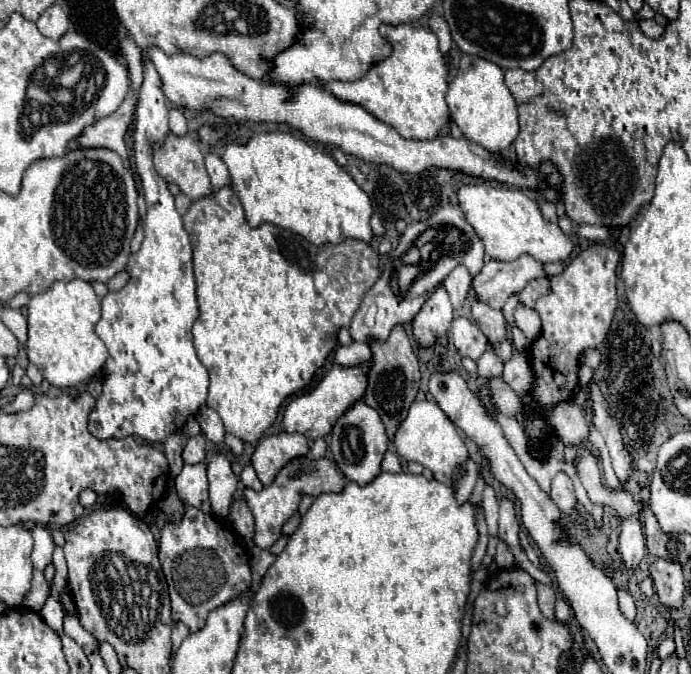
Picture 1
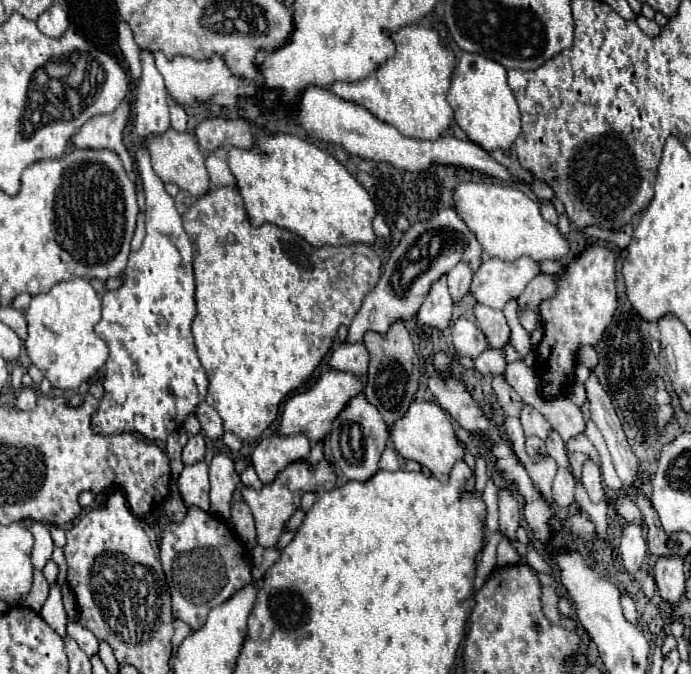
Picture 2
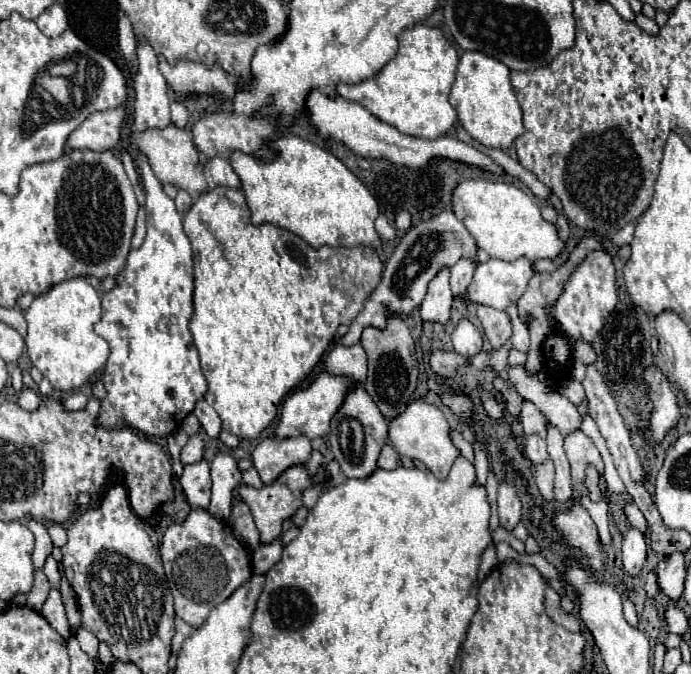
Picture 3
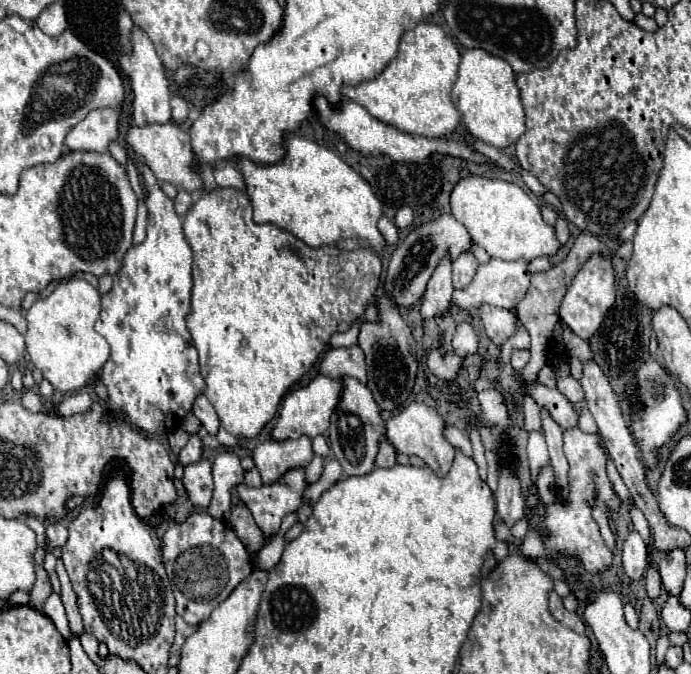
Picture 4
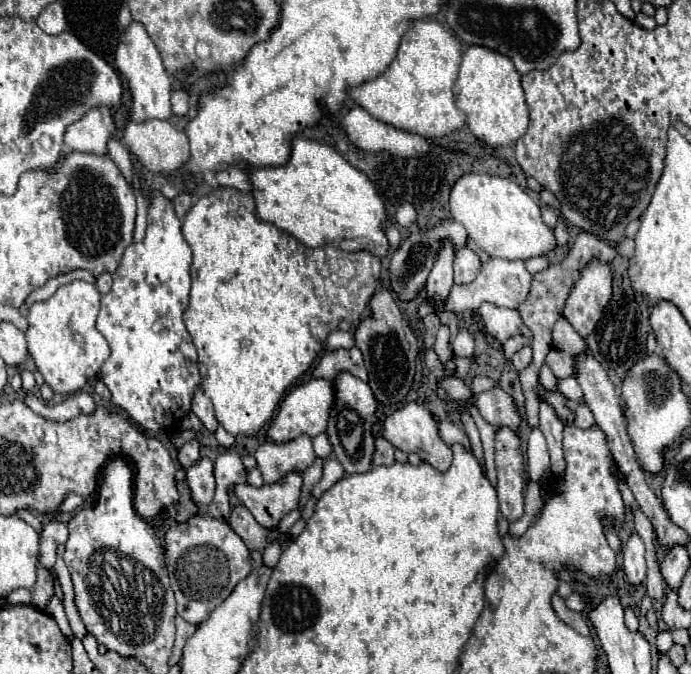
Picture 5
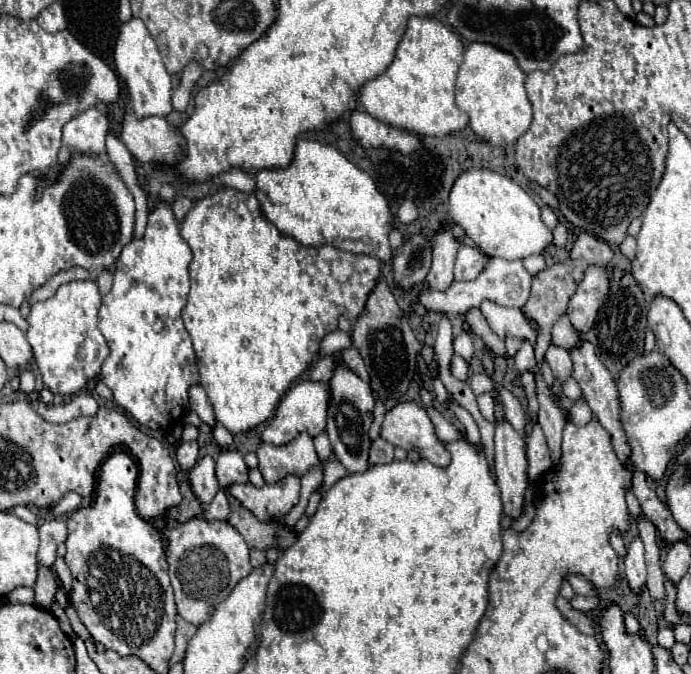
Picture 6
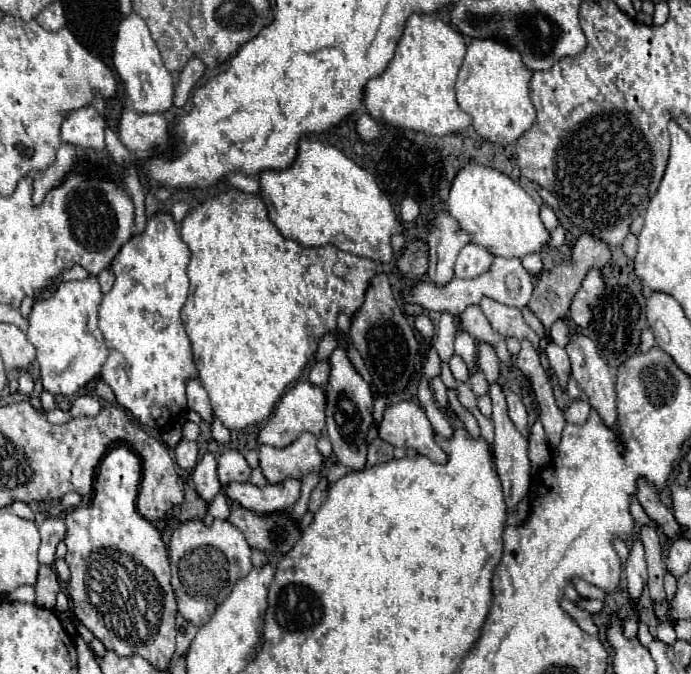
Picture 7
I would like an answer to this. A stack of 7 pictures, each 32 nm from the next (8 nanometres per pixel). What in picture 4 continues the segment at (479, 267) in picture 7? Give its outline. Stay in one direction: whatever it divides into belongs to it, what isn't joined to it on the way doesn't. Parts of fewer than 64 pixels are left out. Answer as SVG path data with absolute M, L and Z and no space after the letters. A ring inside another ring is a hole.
M462 254L452 264L452 286L456 290L462 290L464 286L468 286L468 282L472 282L472 278L474 278L476 268L478 268L478 262L476 262L474 254Z

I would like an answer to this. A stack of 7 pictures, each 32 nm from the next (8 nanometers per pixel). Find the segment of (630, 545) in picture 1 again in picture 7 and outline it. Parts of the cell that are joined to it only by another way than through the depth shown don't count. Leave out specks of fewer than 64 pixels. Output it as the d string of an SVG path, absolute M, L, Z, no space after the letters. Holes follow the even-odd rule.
M636 540L630 548L630 556L626 562L626 580L628 580L628 592L634 600L640 598L642 588L646 584L646 562L644 562L644 546L640 540Z

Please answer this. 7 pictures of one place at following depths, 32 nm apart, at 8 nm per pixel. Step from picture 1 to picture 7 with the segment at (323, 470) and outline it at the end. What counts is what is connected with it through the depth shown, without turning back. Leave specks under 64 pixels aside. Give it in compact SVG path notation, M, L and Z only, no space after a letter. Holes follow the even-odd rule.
M284 478L278 484L266 484L262 488L246 482L246 484L228 484L226 496L240 502L244 508L258 516L268 516L274 512L288 512L300 496L300 480Z

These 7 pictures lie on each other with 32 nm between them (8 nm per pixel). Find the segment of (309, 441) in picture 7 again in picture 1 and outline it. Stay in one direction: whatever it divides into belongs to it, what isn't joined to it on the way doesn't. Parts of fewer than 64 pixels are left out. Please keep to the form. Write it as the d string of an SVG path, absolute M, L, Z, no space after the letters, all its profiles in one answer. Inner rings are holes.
M280 432L274 436L266 436L260 440L252 454L252 466L264 486L272 484L276 472L280 466L284 466L288 460L302 456L308 452L308 442L298 432Z

